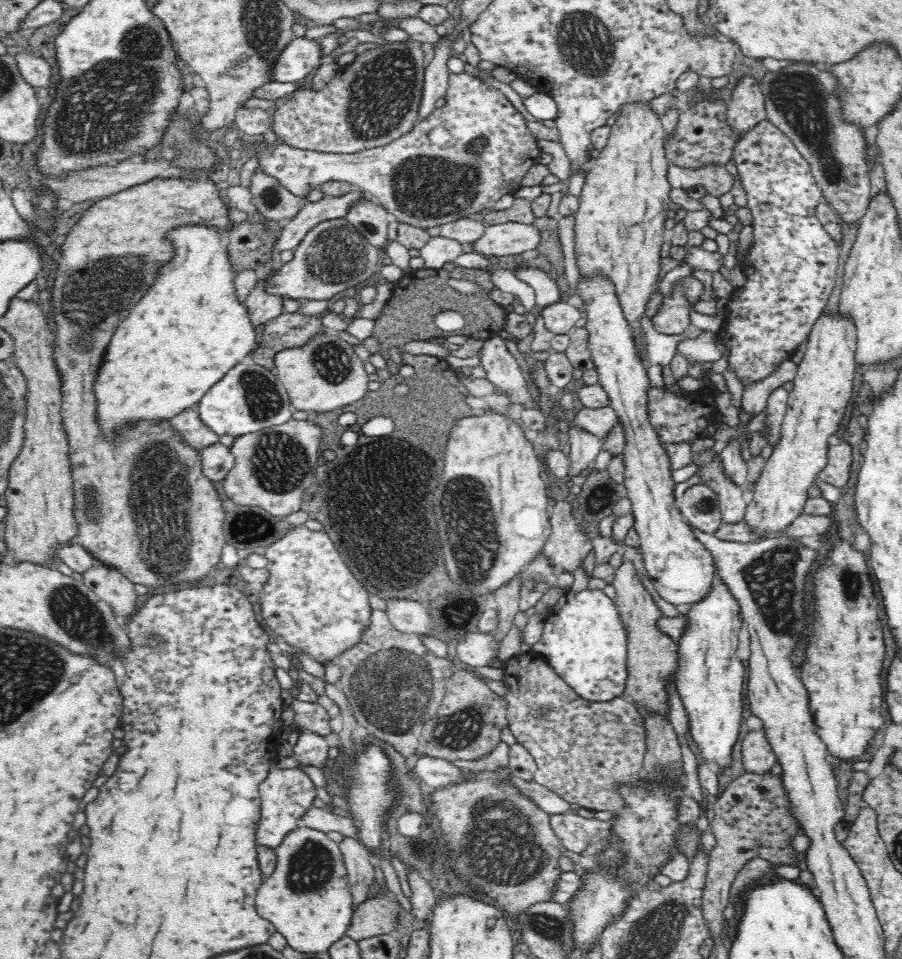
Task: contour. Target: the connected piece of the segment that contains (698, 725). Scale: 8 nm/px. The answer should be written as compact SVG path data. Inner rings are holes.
M716 576L710 594L698 602L683 607L688 626L677 641L677 671L675 684L689 720L692 739L696 741L704 762L716 762L719 768L730 766L732 747L738 733L744 728L742 722L742 690L746 668L736 658L738 635L745 632L741 621L740 603L730 593L722 578Z

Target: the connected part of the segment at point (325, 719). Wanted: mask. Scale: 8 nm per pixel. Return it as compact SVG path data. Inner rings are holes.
M295 699L291 703L295 715L293 722L299 730L310 731L322 737L328 736L330 729L330 715L326 712L319 702L305 702Z

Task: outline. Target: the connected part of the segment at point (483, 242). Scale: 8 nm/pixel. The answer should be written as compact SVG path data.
M506 222L485 227L484 234L471 245L478 254L500 257L534 250L539 242L540 233L533 224Z

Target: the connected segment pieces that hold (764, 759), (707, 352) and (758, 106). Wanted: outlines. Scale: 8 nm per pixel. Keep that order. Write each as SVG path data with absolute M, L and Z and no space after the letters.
M749 731L742 740L741 753L746 772L754 774L769 772L777 761L764 731Z
M710 330L696 336L696 338L686 338L679 340L677 344L677 352L686 357L686 361L690 364L699 363L714 363L722 356L722 352L718 349L714 336L716 333Z
M745 75L738 81L727 104L727 122L737 133L738 140L758 122L766 120L766 108L759 82Z

